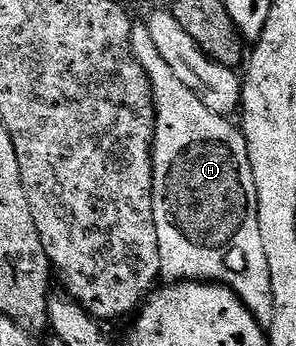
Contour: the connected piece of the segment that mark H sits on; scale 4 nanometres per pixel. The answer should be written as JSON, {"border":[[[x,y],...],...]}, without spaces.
{"border":[[[134,24],[131,43],[133,44],[135,59],[143,67],[143,71],[153,88],[153,111],[155,114],[155,124],[153,126],[153,218],[155,219],[155,231],[159,239],[161,277],[169,283],[203,281],[226,285],[256,315],[258,321],[268,323],[273,319],[273,291],[269,285],[267,251],[263,251],[263,235],[259,235],[258,195],[255,191],[254,173],[251,171],[245,134],[241,132],[234,122],[232,125],[232,120],[228,116],[212,113],[193,92],[187,87],[183,87],[183,83],[179,83],[179,78],[175,75],[175,71],[171,71],[171,67],[167,67],[167,59],[163,59],[163,55],[159,55],[159,47],[155,47],[155,39],[151,39],[151,31],[148,24]]]}

